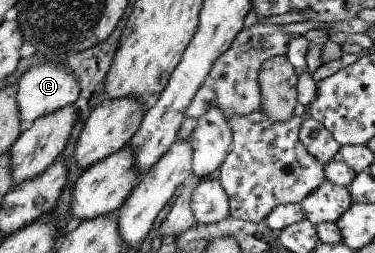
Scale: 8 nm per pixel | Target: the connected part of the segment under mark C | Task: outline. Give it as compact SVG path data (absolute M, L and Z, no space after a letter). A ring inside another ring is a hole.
M44 62L41 64L30 66L21 76L18 78L16 97L17 110L19 110L19 120L22 125L27 127L41 118L41 116L47 116L63 106L69 106L74 104L79 96L79 84L75 80L75 74L63 66L62 63Z

